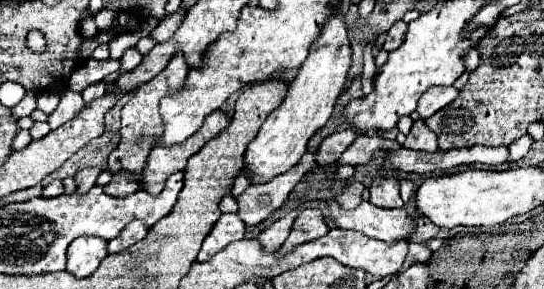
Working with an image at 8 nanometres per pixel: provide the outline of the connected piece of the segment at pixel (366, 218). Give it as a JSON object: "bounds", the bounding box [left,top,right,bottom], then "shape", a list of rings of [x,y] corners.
{"bounds":[327,200,417,246],"shape":[[[327,200],[331,208],[331,216],[339,228],[359,230],[371,238],[383,240],[389,246],[399,240],[409,240],[417,222],[405,208],[401,210],[385,210],[377,208],[369,202],[361,202],[355,210],[343,210],[337,202]]]}

